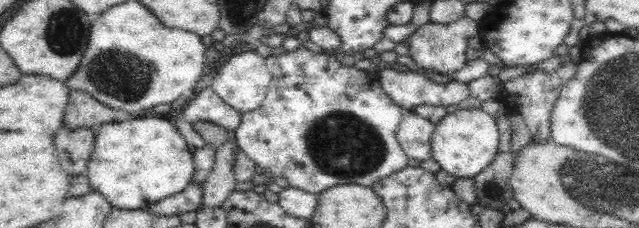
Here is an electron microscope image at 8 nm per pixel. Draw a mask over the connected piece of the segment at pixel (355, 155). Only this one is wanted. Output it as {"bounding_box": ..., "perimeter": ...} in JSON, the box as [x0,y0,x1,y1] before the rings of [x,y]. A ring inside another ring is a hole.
{"bounding_box":[235,46,408,194],"perimeter":[[[300,46],[295,51],[285,52],[282,55],[271,55],[265,58],[267,70],[271,73],[272,81],[263,99],[263,103],[253,111],[248,111],[241,114],[241,123],[235,130],[235,138],[238,147],[264,172],[269,172],[273,177],[285,177],[289,186],[317,194],[333,187],[334,185],[357,184],[370,188],[379,178],[387,177],[391,173],[401,171],[407,167],[408,158],[402,150],[400,143],[396,138],[396,131],[401,123],[403,114],[406,112],[399,105],[396,105],[384,88],[380,85],[380,77],[378,72],[361,71],[357,67],[347,67],[336,59],[335,53],[326,55],[321,53],[313,53],[307,47]]]}

